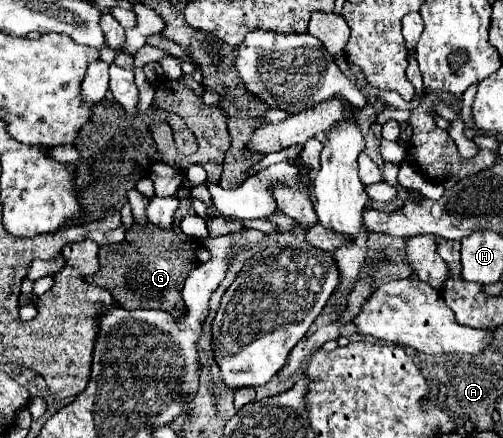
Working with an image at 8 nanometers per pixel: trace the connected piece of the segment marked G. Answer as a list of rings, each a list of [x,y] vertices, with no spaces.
[[[134,224],[126,232],[124,242],[100,246],[100,268],[98,272],[88,274],[84,280],[108,290],[114,300],[126,310],[136,310],[138,306],[142,306],[166,310],[180,318],[184,314],[184,300],[180,296],[180,290],[190,270],[200,264],[196,258],[198,244],[200,242],[186,236],[178,228],[178,224],[174,224],[174,228],[170,230],[154,228],[154,224]]]

